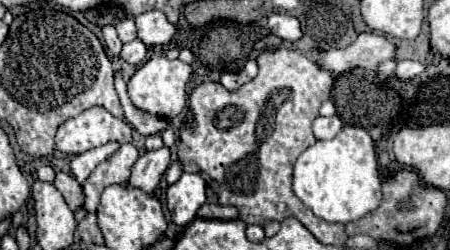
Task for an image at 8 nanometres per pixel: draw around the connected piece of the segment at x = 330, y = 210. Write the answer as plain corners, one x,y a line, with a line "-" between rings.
345,125
329,141
317,141
313,147
305,149
295,163
293,191
317,217
329,223
347,225
375,211
381,203
375,141
363,127
353,125

